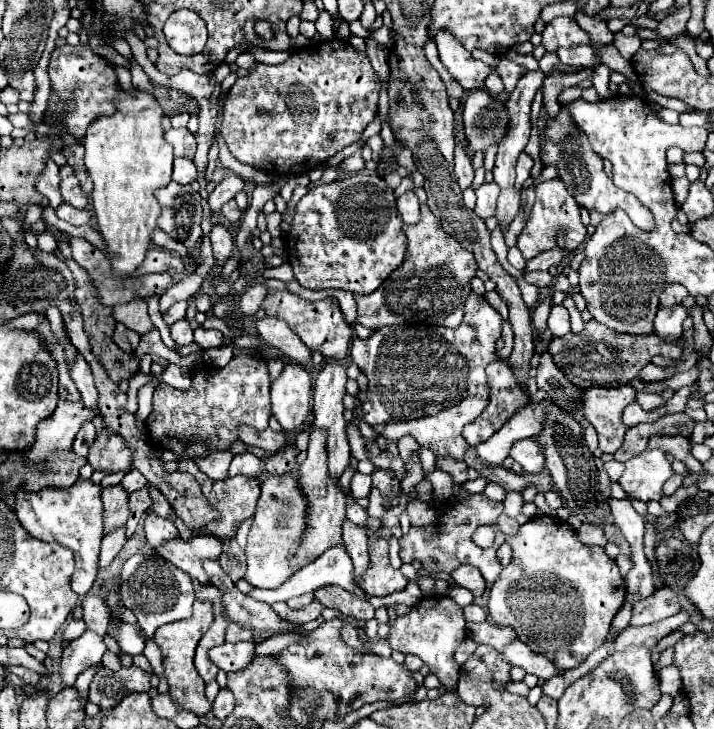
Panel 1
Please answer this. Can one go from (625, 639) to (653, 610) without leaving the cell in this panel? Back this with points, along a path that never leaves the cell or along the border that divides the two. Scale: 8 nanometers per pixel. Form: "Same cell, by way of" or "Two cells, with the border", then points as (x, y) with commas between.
Two cells, with the border (630, 625), (646, 626), (647, 624), (660, 622), (665, 618), (670, 618), (671, 616), (674, 616), (675, 614), (678, 614), (681, 611)

